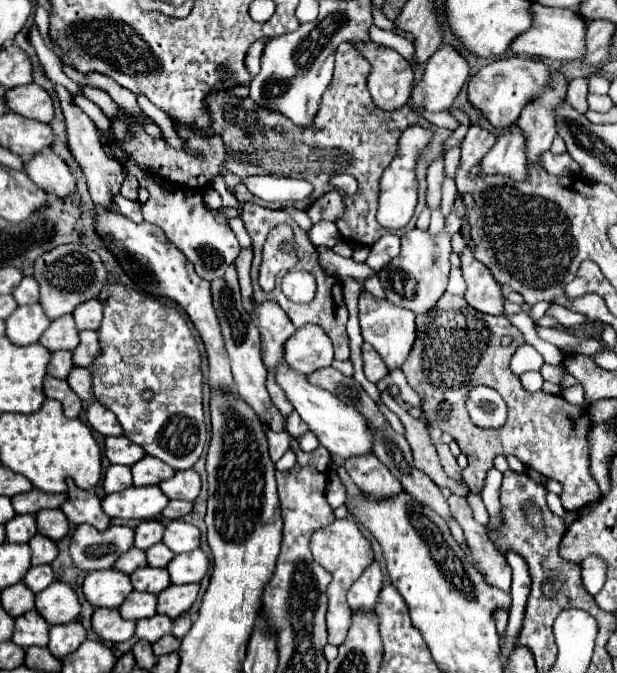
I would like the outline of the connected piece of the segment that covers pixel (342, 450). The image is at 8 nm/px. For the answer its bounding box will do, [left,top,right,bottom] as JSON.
[275,361,373,459]

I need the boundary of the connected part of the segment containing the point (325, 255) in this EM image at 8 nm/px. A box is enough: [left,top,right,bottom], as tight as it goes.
[316,246,379,281]

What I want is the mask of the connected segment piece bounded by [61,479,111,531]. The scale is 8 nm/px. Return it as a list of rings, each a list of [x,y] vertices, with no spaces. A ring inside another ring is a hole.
[[[69,479],[69,491],[67,493],[69,493],[69,499],[63,503],[61,511],[67,515],[67,519],[73,525],[89,523],[101,531],[105,531],[109,527],[111,517],[107,517],[103,513],[101,499],[93,491],[83,491]]]

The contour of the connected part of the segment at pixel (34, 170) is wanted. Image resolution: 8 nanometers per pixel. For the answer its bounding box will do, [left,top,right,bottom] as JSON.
[23,149,75,197]

